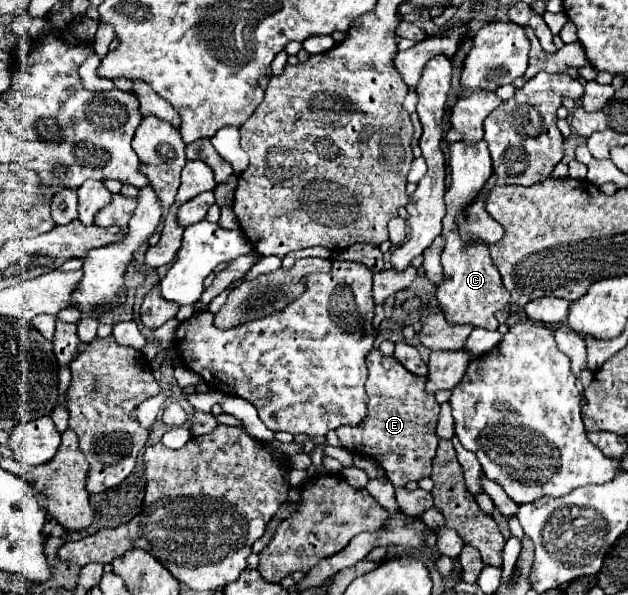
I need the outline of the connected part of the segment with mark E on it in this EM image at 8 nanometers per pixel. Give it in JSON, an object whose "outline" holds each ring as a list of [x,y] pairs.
{"outline":[[[370,351],[368,359],[368,415],[356,427],[338,427],[336,435],[352,453],[362,453],[384,467],[386,477],[394,483],[396,489],[404,489],[408,481],[418,481],[430,475],[432,459],[436,453],[436,421],[440,405],[434,399],[434,393],[426,391],[428,377],[412,375],[402,363],[394,357],[384,357],[380,351]]]}

